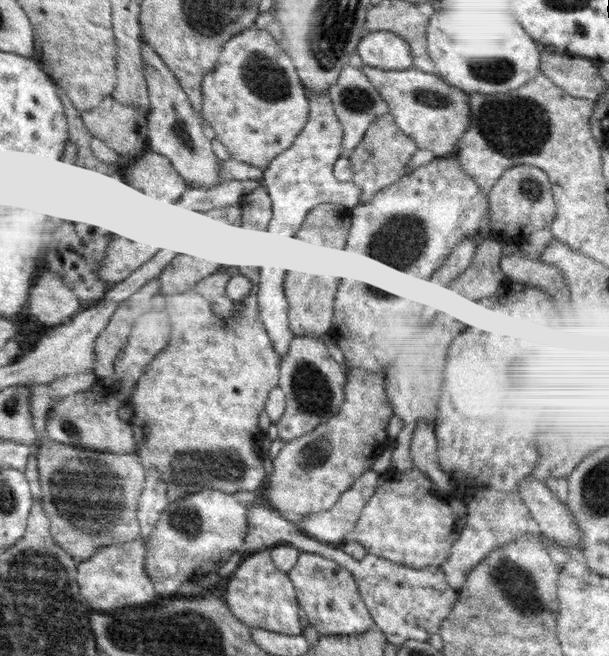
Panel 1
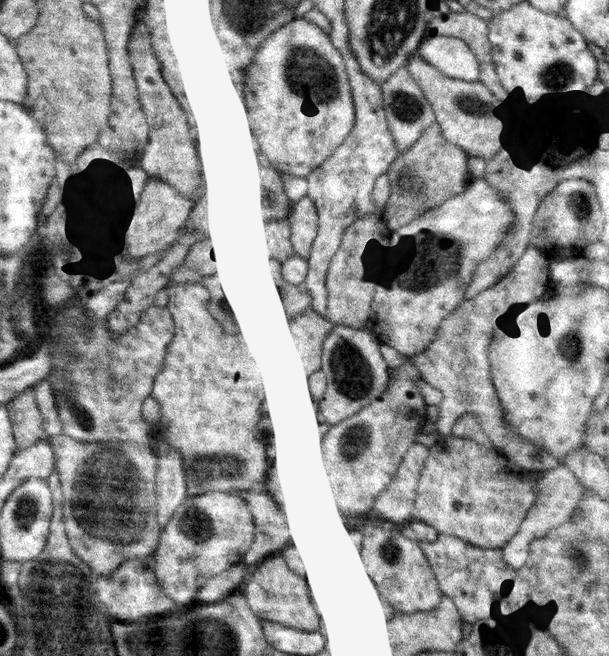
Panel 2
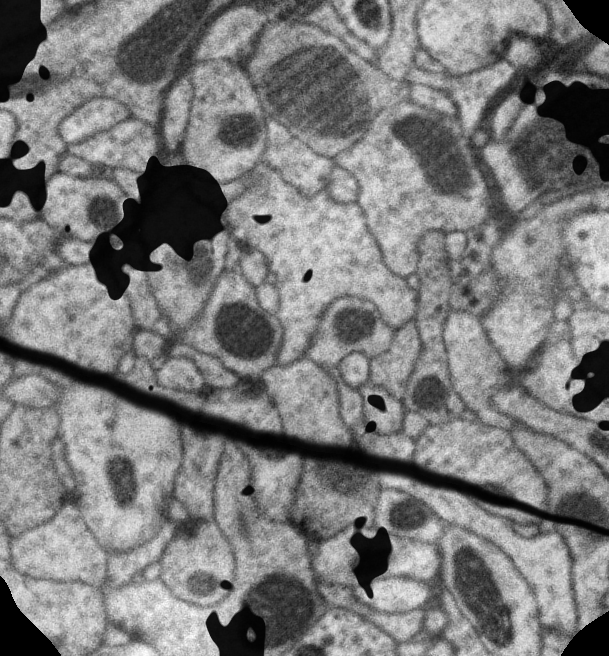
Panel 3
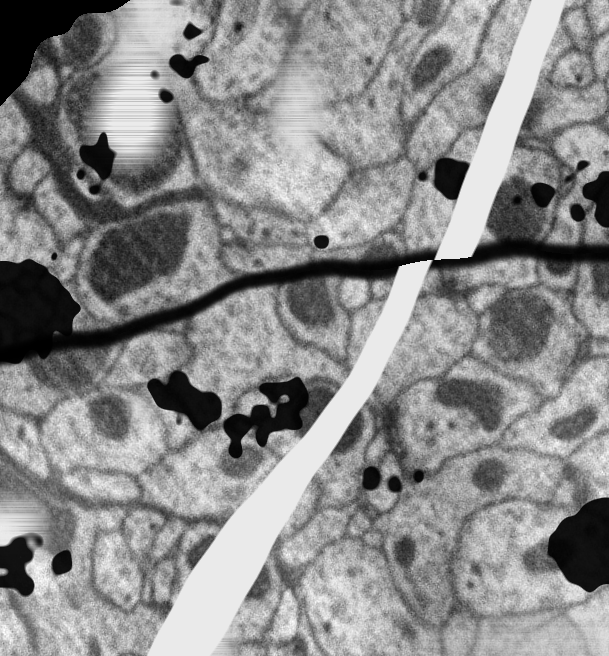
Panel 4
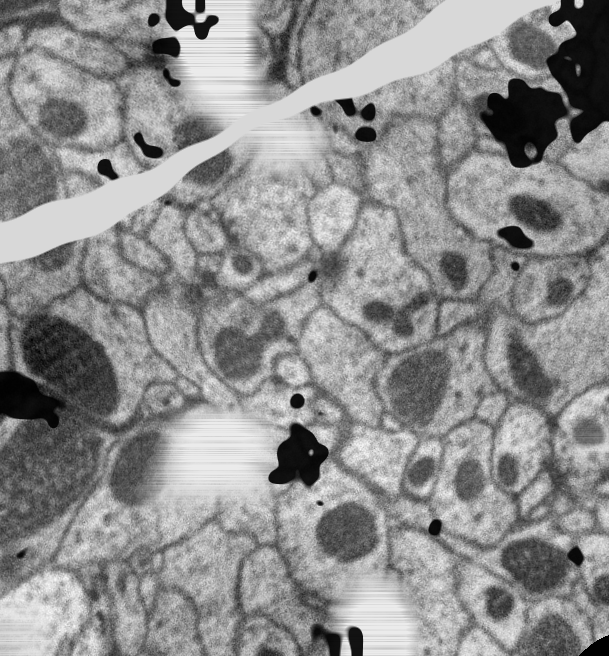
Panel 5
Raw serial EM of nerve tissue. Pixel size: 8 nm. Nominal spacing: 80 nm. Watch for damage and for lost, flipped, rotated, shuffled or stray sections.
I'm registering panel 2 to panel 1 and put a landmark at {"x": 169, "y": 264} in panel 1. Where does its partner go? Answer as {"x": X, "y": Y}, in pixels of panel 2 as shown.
{"x": 176, "y": 257}

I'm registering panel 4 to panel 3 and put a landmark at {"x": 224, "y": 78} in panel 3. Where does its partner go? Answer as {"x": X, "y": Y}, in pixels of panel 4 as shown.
{"x": 63, "y": 439}

